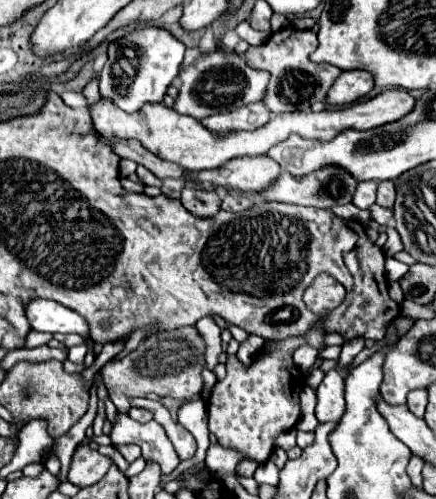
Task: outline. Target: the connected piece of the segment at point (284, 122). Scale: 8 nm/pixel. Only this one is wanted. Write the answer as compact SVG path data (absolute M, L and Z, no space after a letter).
M387 89L367 101L353 103L343 109L335 111L293 111L293 113L281 113L275 115L267 125L259 127L257 131L237 131L229 135L215 135L209 131L205 125L201 125L197 119L189 115L179 115L175 109L165 107L163 103L145 103L141 111L137 113L125 113L119 107L113 107L109 99L101 97L93 107L89 107L91 119L95 129L105 135L105 137L119 137L119 139L139 139L143 147L147 147L151 153L157 157L177 163L185 167L185 171L201 171L201 169L213 169L225 165L229 159L237 159L243 155L257 157L257 155L267 155L267 151L285 141L291 133L301 135L303 139L313 139L313 141L329 141L335 139L339 131L345 129L357 129L357 131L367 131L373 127L379 127L379 119L401 119L413 109L415 99L405 91L405 89Z

